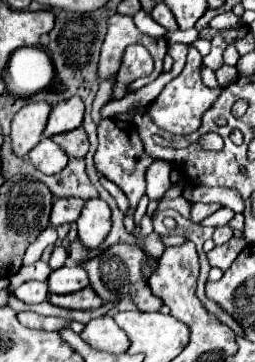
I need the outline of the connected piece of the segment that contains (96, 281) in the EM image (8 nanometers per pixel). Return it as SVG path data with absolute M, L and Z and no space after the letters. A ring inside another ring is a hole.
M115 243L111 245L109 249L105 249L101 255L93 257L93 259L87 259L87 261L81 261L79 263L87 273L89 273L89 279L91 279L91 287L95 289L95 293L107 303L107 301L115 301L115 299L121 299L125 297L127 293L135 291L137 295L137 307L139 311L159 311L159 307L163 305L161 299L157 299L155 295L151 295L151 289L147 285L147 281L141 277L141 269L147 265L147 259L145 259L145 253L137 247L137 245L127 245L127 243Z

